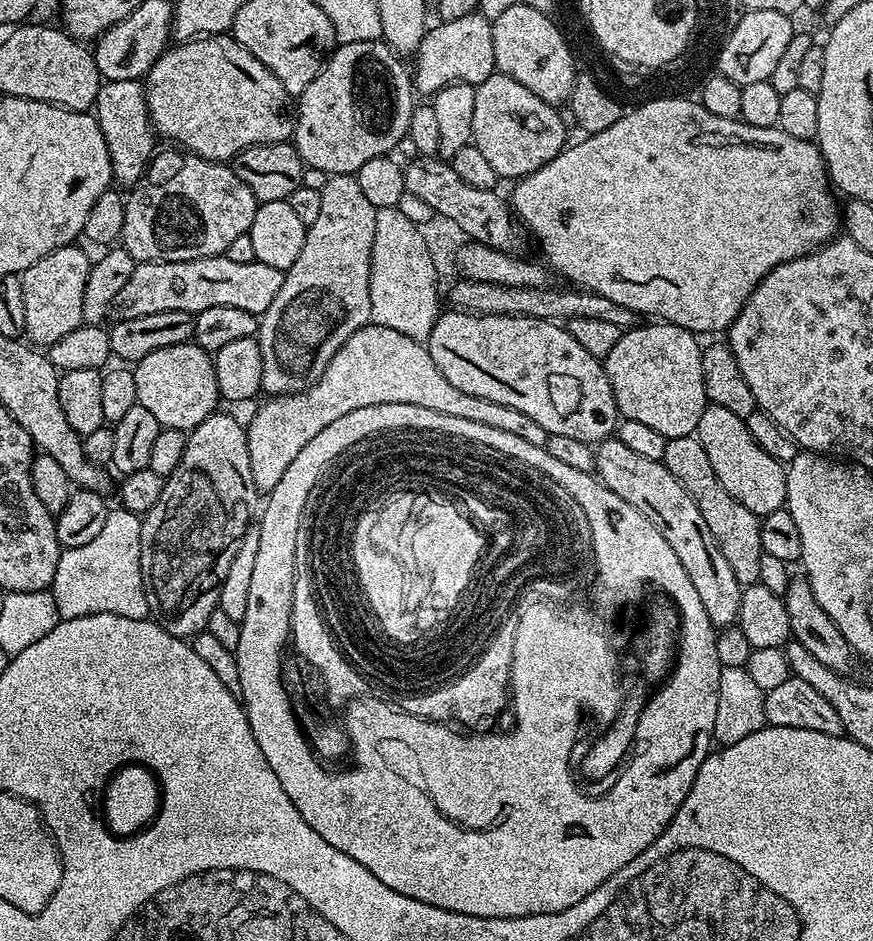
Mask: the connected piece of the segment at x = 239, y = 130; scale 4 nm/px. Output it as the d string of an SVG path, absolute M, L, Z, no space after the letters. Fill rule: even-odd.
M228 34L201 36L175 46L165 48L156 59L144 90L153 129L161 137L202 158L221 162L231 161L250 146L293 139L294 108L287 90L246 46Z

